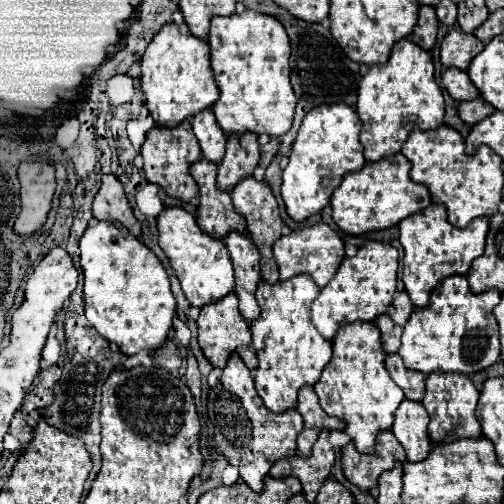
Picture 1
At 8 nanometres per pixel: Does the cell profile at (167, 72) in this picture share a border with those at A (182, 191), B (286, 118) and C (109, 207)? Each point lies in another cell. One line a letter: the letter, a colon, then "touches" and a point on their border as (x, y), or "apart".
A: touches (172, 127)
B: touches (213, 74)
C: apart

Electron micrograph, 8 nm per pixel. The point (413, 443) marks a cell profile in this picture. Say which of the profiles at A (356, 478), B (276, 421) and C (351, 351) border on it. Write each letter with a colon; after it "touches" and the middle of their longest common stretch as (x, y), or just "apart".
A: touches (400, 444)
B: apart
C: touches (394, 414)

